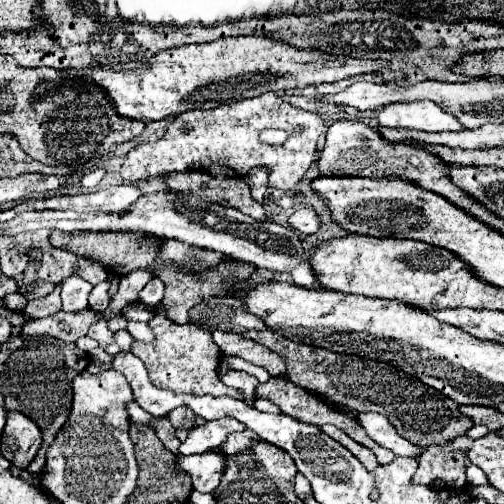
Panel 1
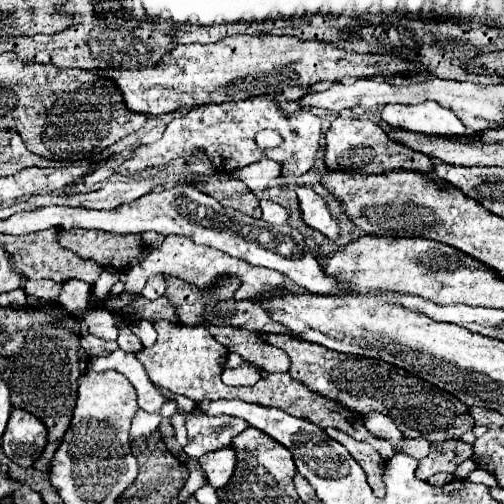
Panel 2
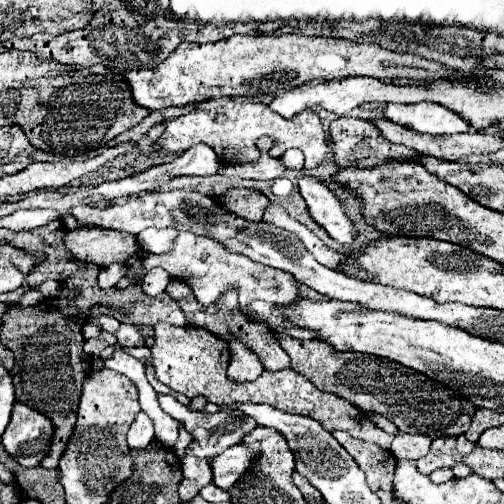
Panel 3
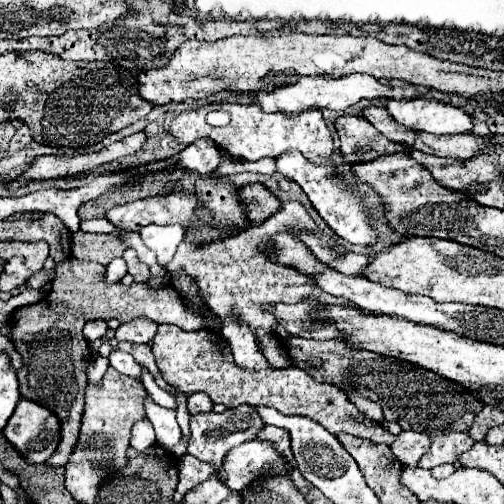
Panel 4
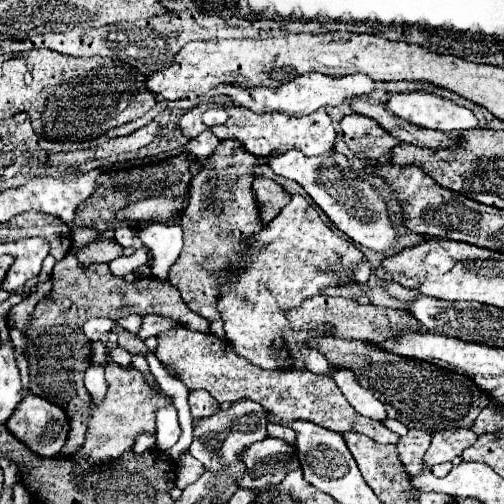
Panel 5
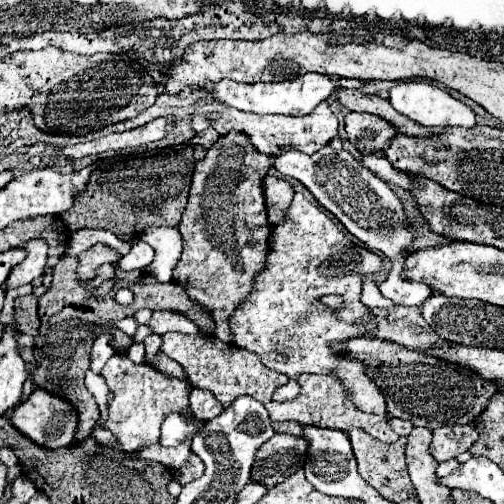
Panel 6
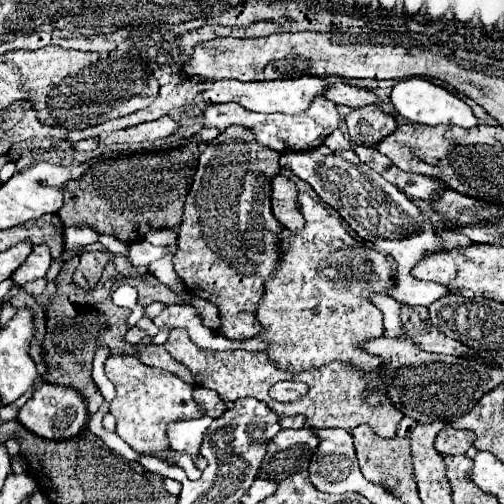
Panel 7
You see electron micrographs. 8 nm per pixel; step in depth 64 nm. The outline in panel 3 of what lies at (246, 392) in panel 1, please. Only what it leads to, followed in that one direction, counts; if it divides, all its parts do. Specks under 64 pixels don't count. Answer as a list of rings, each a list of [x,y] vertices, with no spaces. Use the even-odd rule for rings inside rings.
[[[232,340],[232,362],[228,366],[226,376],[232,382],[252,382],[262,374],[262,364],[256,354],[252,354],[242,342]]]

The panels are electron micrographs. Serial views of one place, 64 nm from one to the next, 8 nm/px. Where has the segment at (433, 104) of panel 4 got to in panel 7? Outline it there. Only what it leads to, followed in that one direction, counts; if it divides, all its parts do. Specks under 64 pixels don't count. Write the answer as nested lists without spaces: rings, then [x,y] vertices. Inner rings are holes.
[[[406,78],[400,80],[390,94],[390,100],[398,112],[398,116],[406,118],[412,124],[426,124],[426,126],[438,126],[438,124],[456,124],[462,128],[472,128],[476,126],[476,116],[472,112],[472,108],[462,102],[460,98],[456,98],[454,94],[450,94],[448,90],[432,84],[430,80],[424,78]]]

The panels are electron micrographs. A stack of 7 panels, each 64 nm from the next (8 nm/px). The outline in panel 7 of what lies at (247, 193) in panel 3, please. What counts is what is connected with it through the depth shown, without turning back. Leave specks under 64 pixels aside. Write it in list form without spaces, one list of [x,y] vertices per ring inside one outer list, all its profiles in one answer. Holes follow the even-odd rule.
[[[286,176],[272,178],[272,194],[270,194],[272,214],[284,228],[292,232],[298,232],[304,224],[304,218],[296,208],[296,196],[298,196],[298,188],[290,178]]]

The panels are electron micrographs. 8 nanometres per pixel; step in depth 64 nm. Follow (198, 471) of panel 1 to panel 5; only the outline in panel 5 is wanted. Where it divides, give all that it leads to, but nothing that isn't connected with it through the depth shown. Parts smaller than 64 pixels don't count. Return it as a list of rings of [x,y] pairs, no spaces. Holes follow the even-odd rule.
[[[276,438],[250,444],[240,452],[240,460],[246,472],[238,480],[238,488],[248,490],[260,490],[280,484],[290,470],[300,468],[294,446],[282,444],[282,440]]]

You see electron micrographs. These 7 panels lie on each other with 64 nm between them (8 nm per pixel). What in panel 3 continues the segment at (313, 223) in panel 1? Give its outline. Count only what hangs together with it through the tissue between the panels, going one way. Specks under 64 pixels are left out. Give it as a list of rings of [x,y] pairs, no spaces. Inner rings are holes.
[[[312,176],[298,178],[298,186],[310,218],[320,224],[336,242],[350,244],[354,238],[354,226],[344,214],[344,206],[334,198],[334,192]]]

